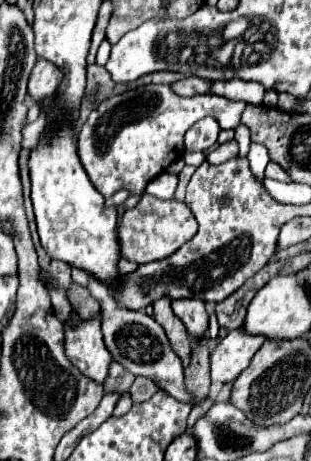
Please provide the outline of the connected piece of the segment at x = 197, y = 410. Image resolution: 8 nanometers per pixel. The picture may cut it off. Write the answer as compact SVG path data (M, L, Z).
M207 399L207 401L205 401L205 403L201 403L201 405L195 405L192 407L187 419L187 433L191 434L195 422L205 415L205 413L209 410L209 407L211 407L211 399Z

